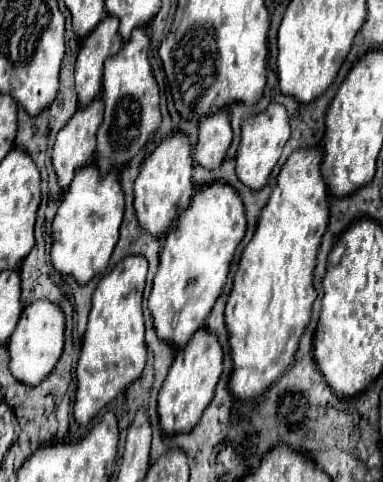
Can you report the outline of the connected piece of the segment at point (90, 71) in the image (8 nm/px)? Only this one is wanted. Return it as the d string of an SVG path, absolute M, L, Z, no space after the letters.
M105 16L81 44L75 64L75 92L81 108L99 96L103 62L115 56L123 46L117 28L119 28L119 20Z

